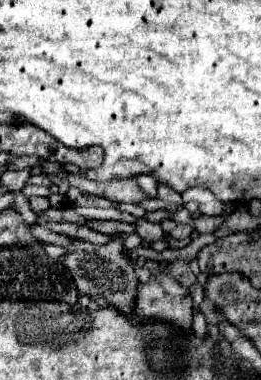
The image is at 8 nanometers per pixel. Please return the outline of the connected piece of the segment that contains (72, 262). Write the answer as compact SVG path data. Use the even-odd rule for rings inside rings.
M125 233L111 235L111 241L107 245L95 245L81 239L71 239L67 245L67 253L61 257L65 267L71 271L71 277L75 281L75 287L79 293L85 293L89 299L97 303L109 303L117 311L121 311L125 317L133 315L133 299L137 297L139 279L135 275L135 267L131 265L129 257L125 255L123 247Z

